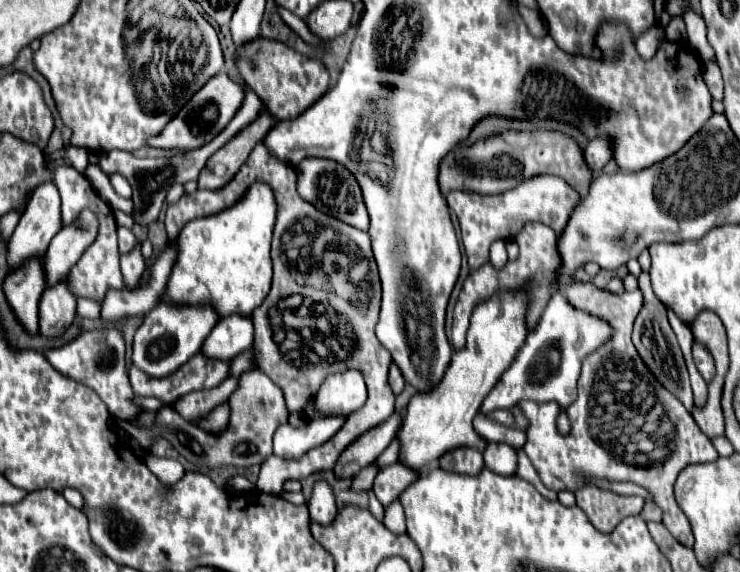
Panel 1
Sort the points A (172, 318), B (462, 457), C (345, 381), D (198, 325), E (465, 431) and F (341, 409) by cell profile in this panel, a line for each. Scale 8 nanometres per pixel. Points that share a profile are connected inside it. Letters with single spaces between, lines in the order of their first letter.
A D
B
C F
E

